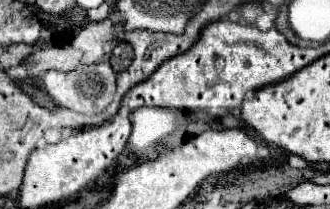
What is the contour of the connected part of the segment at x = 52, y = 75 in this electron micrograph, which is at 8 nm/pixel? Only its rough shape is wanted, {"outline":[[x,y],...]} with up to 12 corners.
{"outline":[[109,64],[49,70],[43,84],[57,106],[99,114],[113,100]]}

